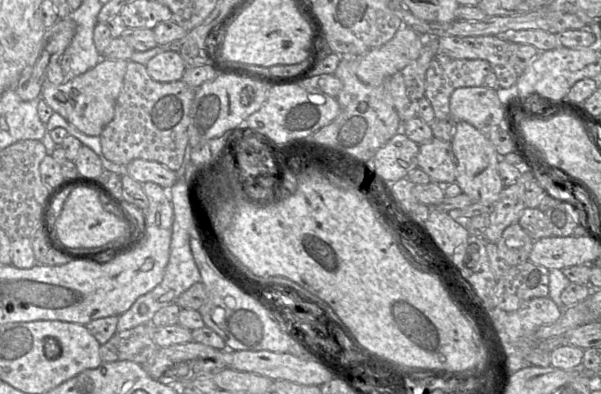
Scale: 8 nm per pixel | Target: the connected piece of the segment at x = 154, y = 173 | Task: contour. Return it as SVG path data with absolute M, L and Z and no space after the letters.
M134 159L126 165L128 175L141 184L154 182L169 190L179 179L179 174L156 161Z

